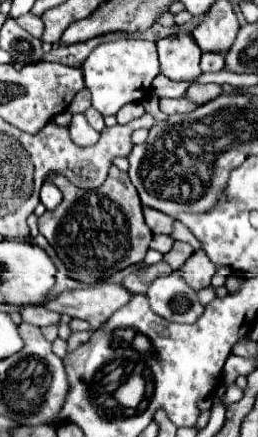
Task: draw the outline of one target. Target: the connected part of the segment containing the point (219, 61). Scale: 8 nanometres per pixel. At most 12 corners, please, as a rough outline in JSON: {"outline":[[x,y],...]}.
{"outline":[[204,53],[202,71],[220,71],[224,53]]}

